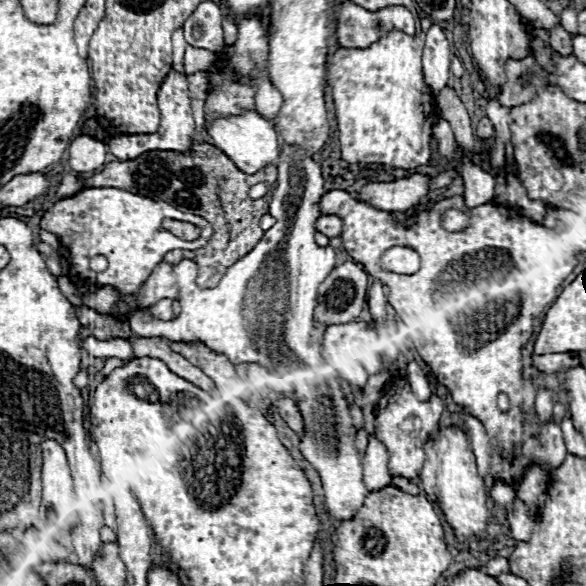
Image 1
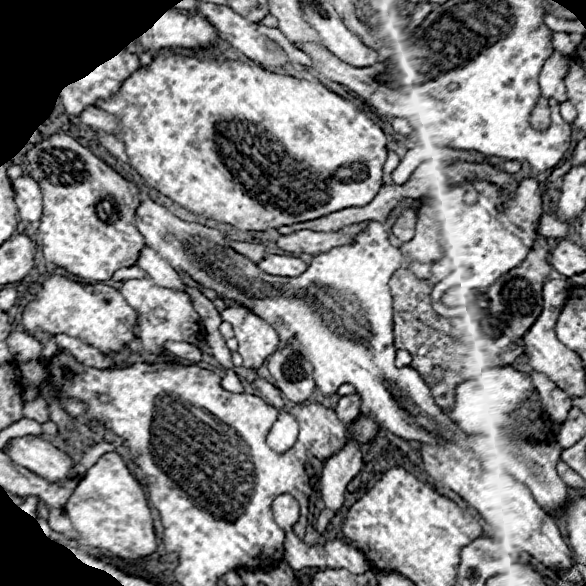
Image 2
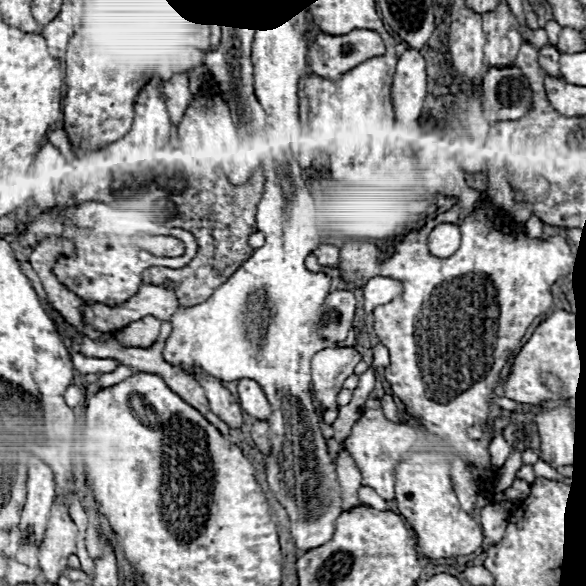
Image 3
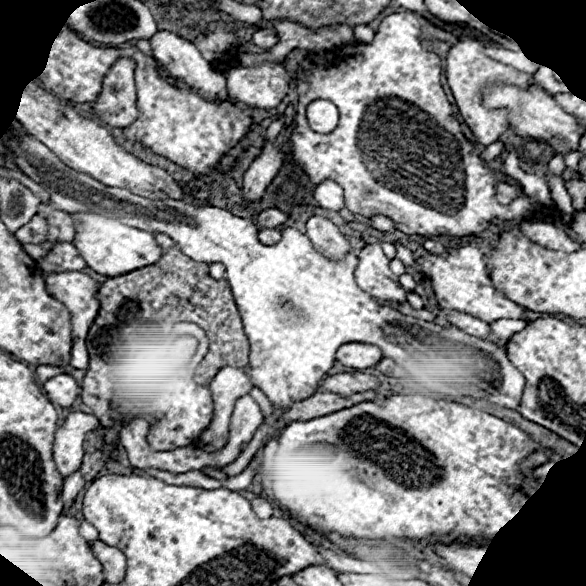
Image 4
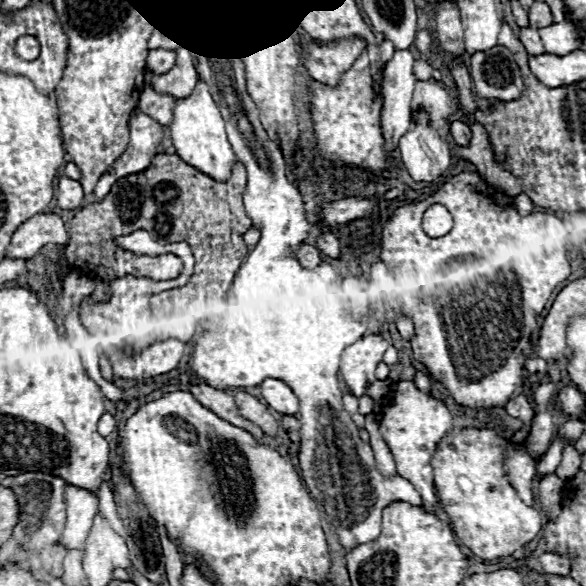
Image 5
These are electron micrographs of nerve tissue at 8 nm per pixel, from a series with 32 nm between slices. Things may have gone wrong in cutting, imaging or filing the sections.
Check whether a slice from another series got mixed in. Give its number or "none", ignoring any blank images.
none

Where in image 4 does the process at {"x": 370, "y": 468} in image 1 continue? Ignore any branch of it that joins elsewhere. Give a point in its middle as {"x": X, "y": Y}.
{"x": 480, "y": 328}

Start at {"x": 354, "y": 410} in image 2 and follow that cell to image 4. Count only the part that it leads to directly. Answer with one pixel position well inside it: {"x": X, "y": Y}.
{"x": 271, "y": 218}

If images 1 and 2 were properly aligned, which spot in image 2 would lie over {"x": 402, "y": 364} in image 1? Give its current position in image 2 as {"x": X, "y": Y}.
{"x": 204, "y": 348}

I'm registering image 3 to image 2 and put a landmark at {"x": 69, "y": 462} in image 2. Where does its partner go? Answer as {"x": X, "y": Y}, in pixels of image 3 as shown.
{"x": 542, "y": 420}

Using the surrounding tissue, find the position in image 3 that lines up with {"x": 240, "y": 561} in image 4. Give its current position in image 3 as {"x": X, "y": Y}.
{"x": 18, "y": 403}

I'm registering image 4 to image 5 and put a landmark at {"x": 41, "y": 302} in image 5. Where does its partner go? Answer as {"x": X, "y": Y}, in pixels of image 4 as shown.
{"x": 121, "y": 472}

